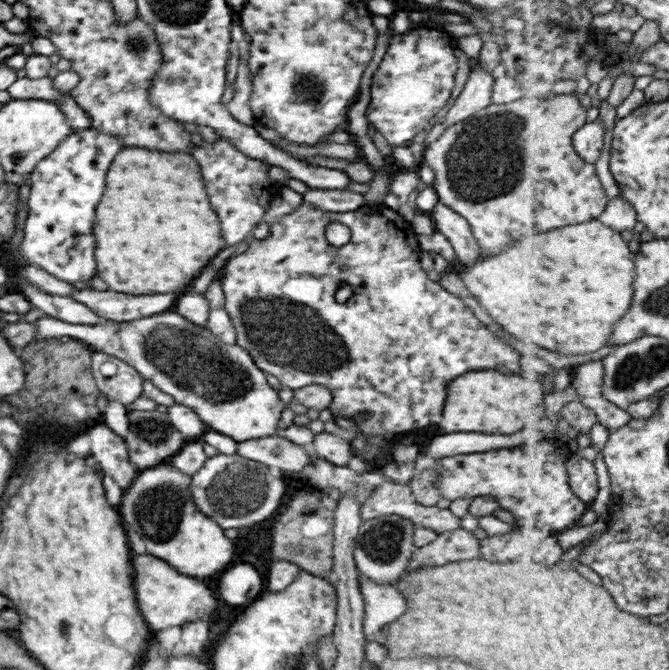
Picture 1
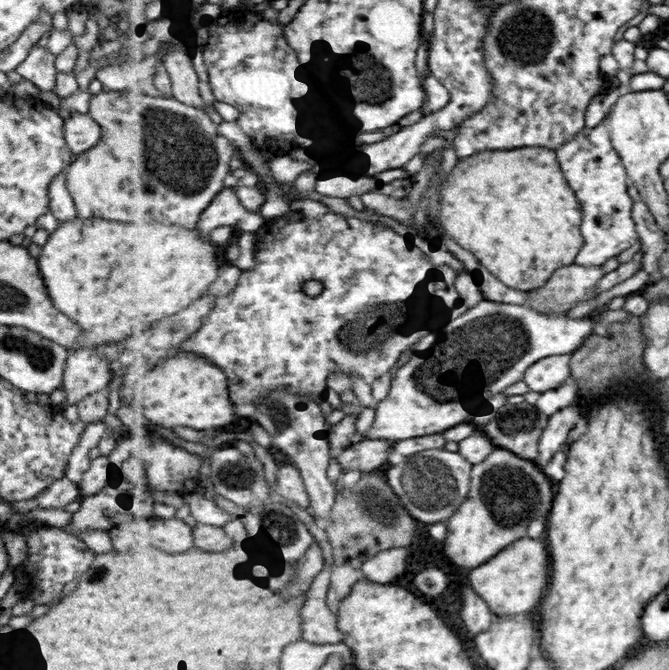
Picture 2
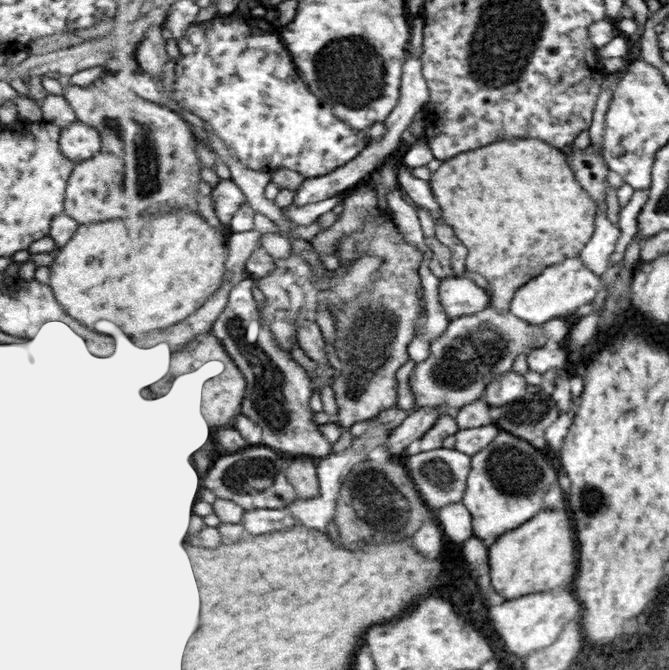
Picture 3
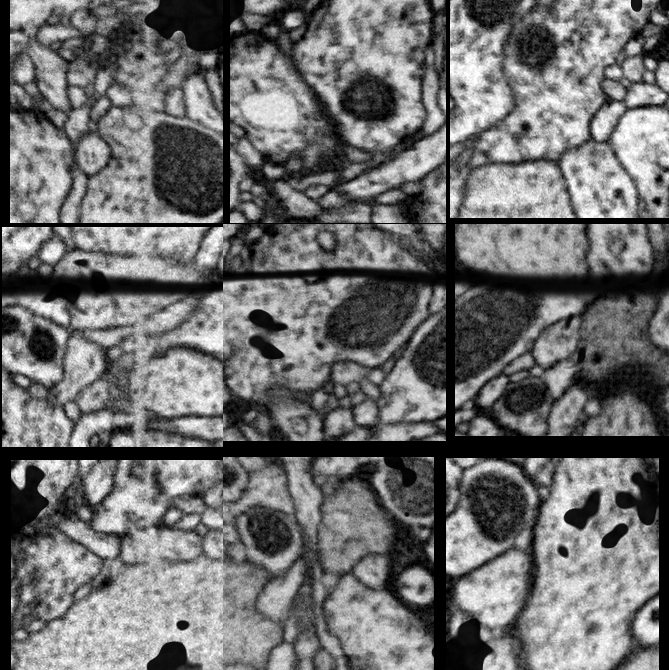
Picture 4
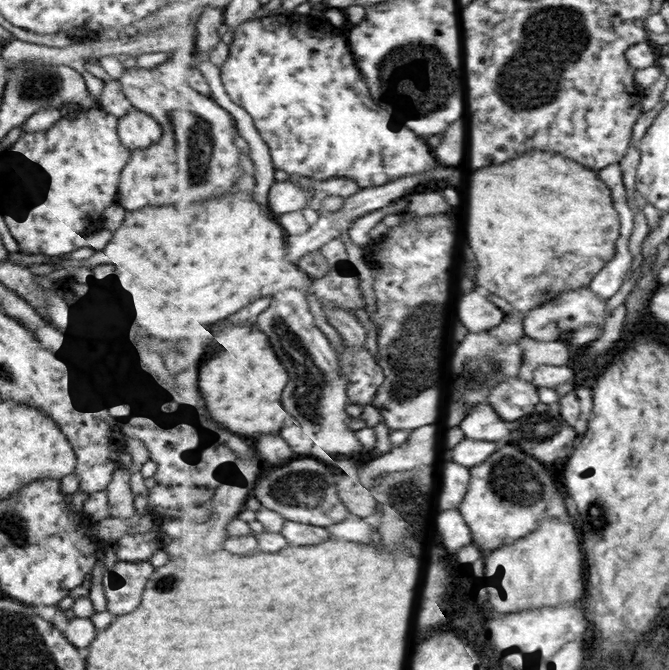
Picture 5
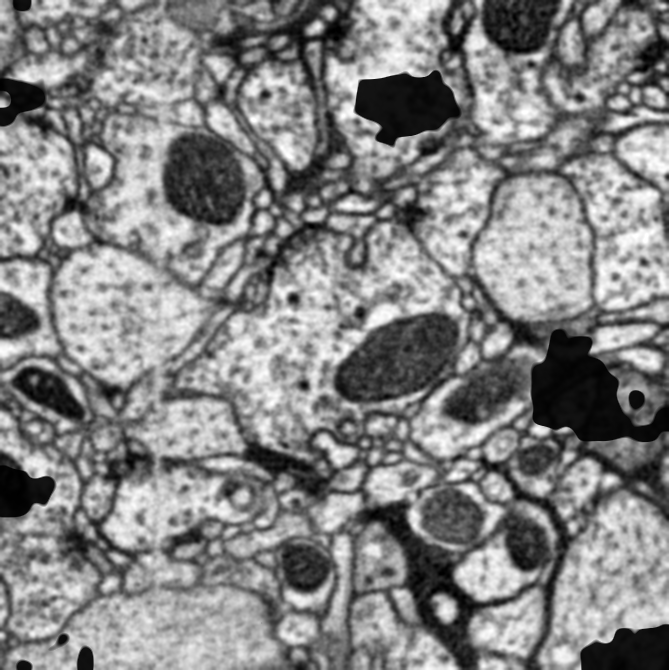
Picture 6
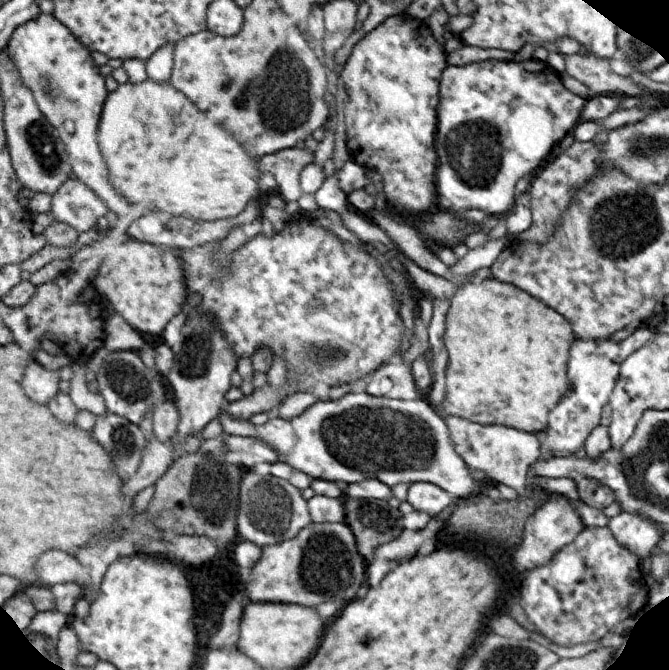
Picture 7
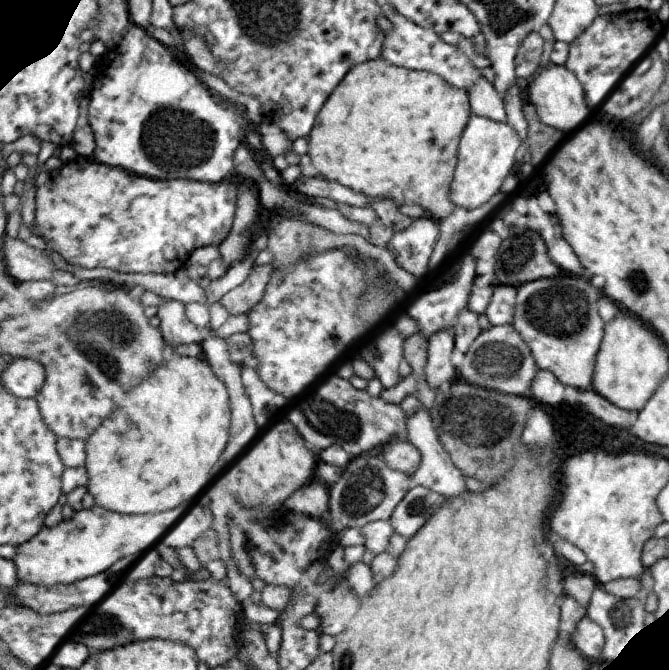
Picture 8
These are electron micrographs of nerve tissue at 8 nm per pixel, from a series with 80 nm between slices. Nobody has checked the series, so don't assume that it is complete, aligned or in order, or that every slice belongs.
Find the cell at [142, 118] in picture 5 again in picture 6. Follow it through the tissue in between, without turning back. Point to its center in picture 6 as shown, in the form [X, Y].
[98, 164]

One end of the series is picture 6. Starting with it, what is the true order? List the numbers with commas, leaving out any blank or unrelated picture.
6, 1, 4, 2, 7, 8, 3, 5

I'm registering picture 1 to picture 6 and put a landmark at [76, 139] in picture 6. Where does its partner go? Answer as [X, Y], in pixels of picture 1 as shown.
[615, 119]

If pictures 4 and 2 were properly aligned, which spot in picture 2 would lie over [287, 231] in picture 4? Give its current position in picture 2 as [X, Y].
[285, 222]

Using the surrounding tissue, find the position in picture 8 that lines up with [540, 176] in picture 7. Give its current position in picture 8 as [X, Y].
[209, 77]

